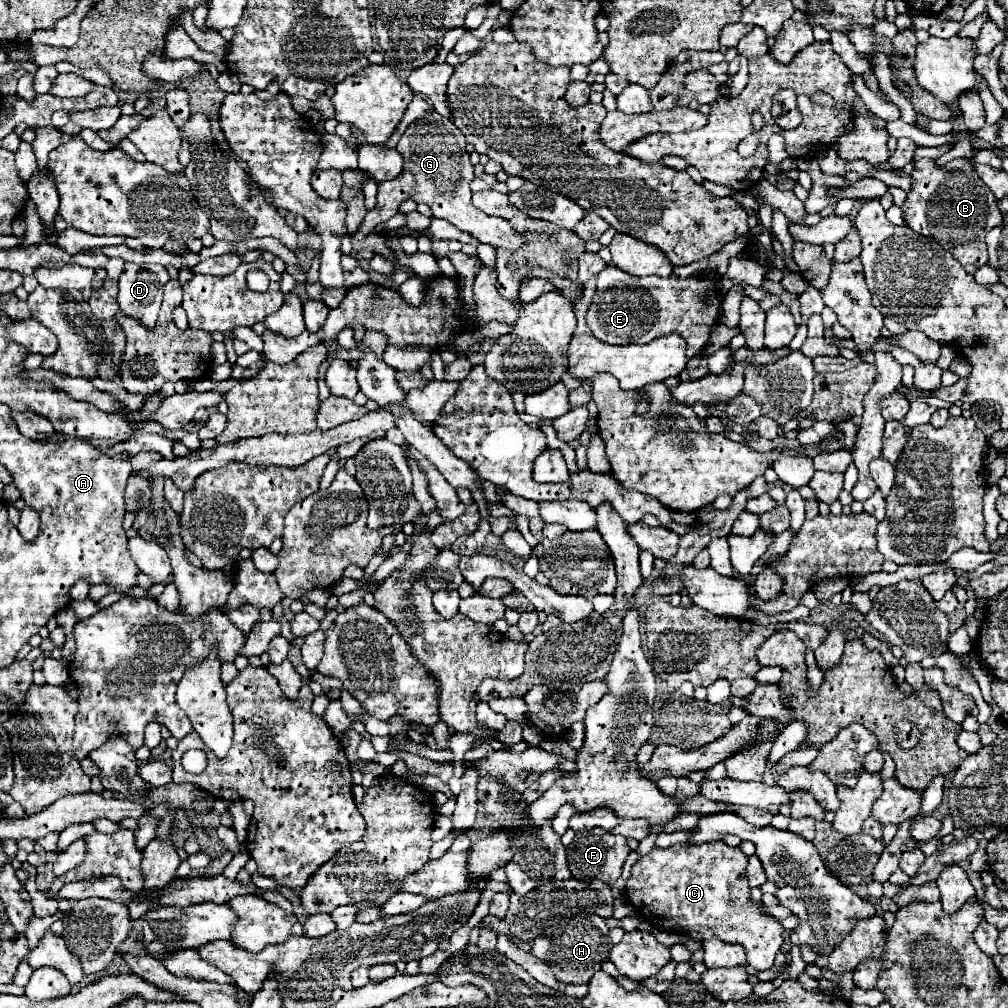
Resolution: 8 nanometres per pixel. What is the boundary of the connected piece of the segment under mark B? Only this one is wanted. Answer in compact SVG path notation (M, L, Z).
M913 159L911 191L901 209L907 227L931 237L943 249L953 253L969 275L987 263L985 235L1003 223L1003 213L997 207L995 195L979 179L973 163L967 159L953 159L943 165L935 159Z

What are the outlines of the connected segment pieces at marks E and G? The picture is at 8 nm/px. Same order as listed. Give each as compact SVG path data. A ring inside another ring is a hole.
M607 265L597 275L595 295L585 315L585 321L599 341L611 345L649 343L655 337L679 333L687 341L685 353L687 359L691 359L703 353L711 327L715 325L715 319L719 319L719 307L721 297L709 277L649 277L647 285L643 285L643 279L631 277L615 265Z
M431 111L427 117L413 121L401 135L397 151L405 159L403 173L397 179L379 185L377 205L385 203L385 205L395 205L399 209L403 199L415 199L417 203L427 203L433 209L433 217L447 219L455 227L471 233L481 243L489 243L493 247L505 247L511 253L515 253L527 243L525 235L515 231L507 219L489 217L477 207L473 207L471 187L469 187L469 183L475 177L473 165L469 161L463 133L459 133L459 129L451 125L451 119Z

